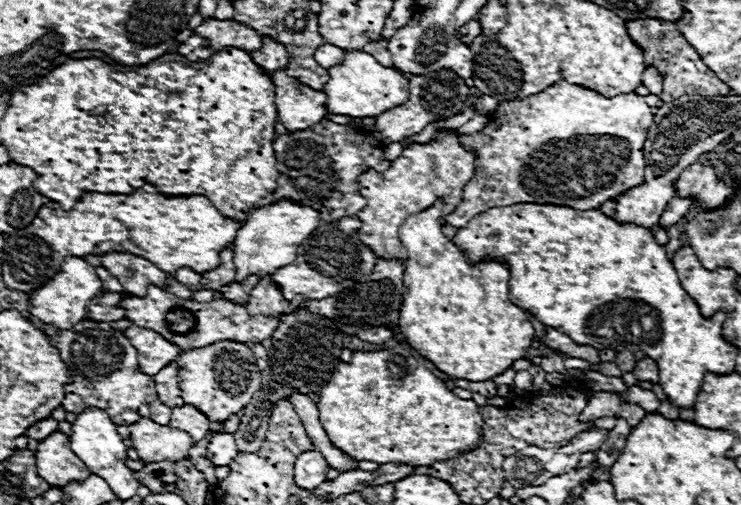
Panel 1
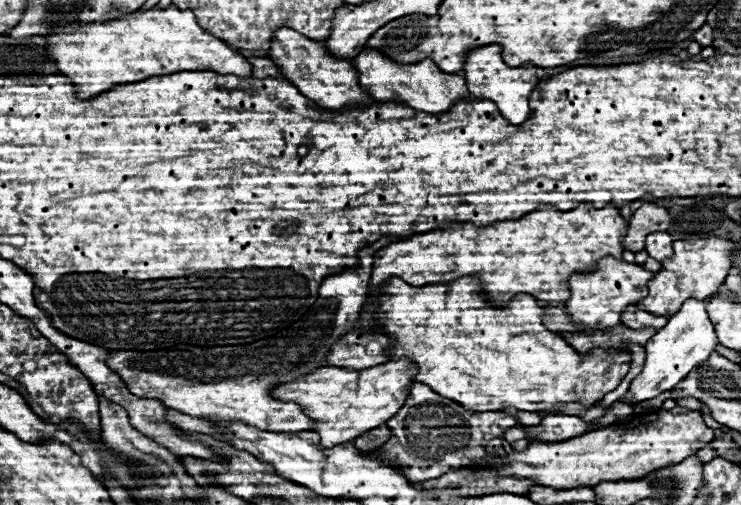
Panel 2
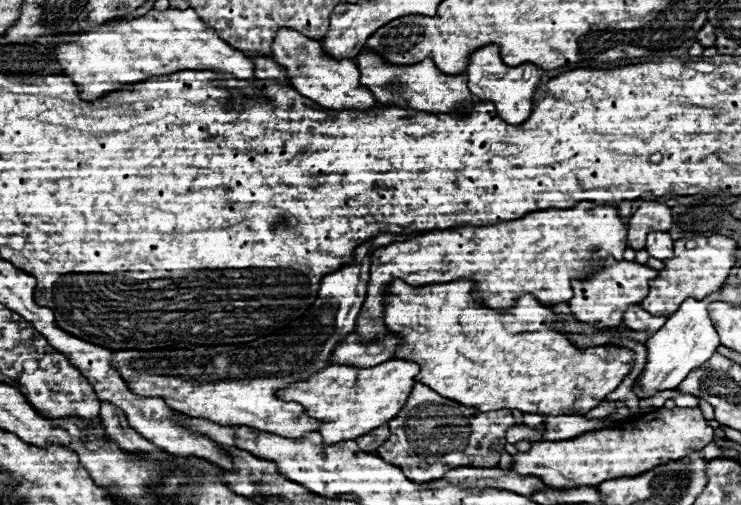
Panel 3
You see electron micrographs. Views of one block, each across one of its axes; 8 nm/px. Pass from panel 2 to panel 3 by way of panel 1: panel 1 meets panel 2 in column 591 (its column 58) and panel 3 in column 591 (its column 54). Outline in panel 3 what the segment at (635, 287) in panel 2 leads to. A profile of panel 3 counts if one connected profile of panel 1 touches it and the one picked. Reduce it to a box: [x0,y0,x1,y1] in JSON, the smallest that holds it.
[568,258,656,328]

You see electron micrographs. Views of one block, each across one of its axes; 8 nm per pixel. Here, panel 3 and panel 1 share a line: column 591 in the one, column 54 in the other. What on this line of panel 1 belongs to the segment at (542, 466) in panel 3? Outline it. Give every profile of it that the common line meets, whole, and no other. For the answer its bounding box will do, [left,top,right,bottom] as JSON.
[36,432,90,486]

